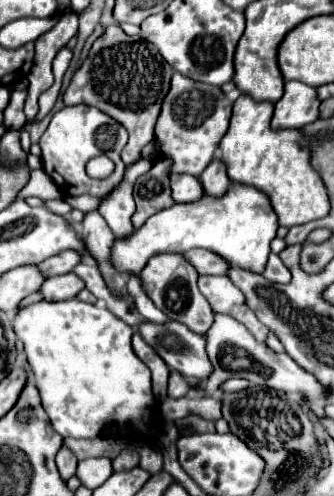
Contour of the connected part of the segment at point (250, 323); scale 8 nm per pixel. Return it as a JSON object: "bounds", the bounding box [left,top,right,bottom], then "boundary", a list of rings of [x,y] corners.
{"bounds":[198,276,268,342],"boundary":[[[200,276],[198,288],[210,302],[214,314],[232,314],[232,318],[248,326],[256,342],[266,342],[268,328],[260,324],[254,312],[244,304],[242,292],[230,282],[228,276]]]}

